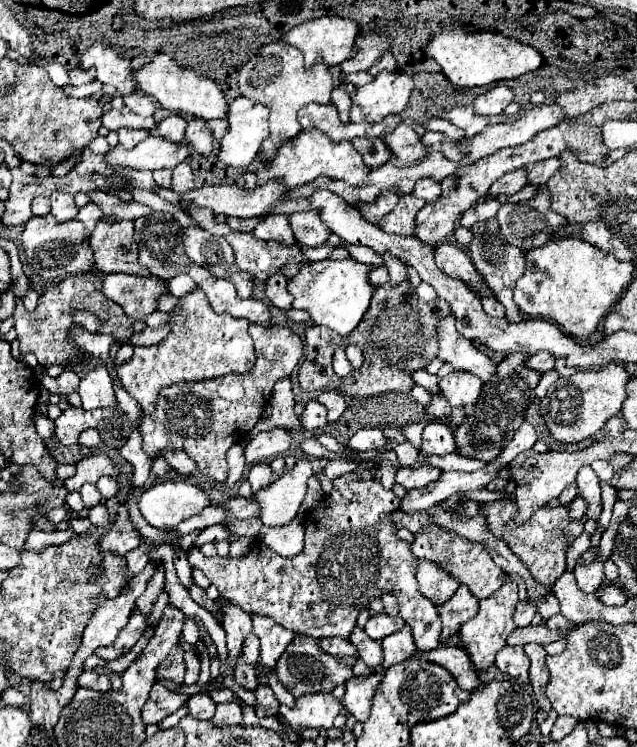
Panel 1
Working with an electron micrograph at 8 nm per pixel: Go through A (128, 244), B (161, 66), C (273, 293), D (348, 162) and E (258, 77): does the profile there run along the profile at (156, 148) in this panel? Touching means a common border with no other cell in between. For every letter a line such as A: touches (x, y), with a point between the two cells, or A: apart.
A: apart
B: apart
C: apart
D: apart
E: apart

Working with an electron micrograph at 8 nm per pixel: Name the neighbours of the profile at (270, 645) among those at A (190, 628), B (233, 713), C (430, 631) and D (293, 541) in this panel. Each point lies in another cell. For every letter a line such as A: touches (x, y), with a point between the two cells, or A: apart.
A: apart
B: apart
C: touches (275, 621)
D: apart

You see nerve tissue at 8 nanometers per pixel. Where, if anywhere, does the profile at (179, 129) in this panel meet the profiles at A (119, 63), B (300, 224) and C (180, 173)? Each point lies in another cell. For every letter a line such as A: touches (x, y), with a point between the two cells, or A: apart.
A: apart
B: apart
C: apart

